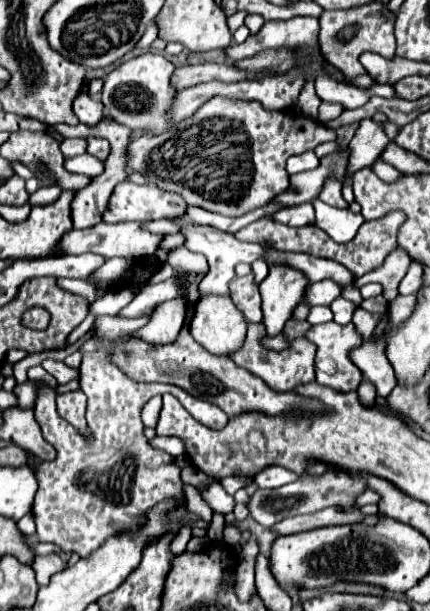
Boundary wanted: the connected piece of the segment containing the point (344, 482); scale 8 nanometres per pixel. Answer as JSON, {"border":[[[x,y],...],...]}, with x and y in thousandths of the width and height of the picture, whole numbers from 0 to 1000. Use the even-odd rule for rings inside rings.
{"border":[[[756,773],[747,779],[700,779],[686,789],[672,789],[653,799],[635,802],[612,802],[598,799],[588,812],[574,822],[579,841],[593,848],[616,864],[630,864],[635,858],[672,848],[672,845],[695,845],[695,841],[728,841],[742,838],[760,828],[821,828],[821,818],[830,809],[849,802],[849,789],[830,782],[812,782],[798,773]]]}

